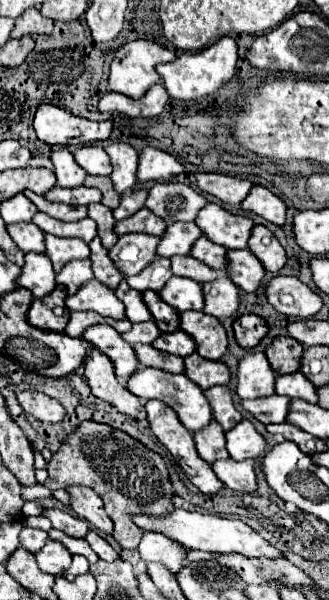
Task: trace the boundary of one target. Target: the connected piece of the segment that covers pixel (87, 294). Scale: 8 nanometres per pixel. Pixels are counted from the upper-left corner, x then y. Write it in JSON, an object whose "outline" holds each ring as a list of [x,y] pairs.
{"outline":[[[97,279],[83,283],[75,295],[69,295],[65,299],[65,305],[71,311],[95,311],[105,317],[125,319],[125,311],[121,311],[121,303],[117,303],[117,295],[113,295],[113,289],[97,283]]]}

